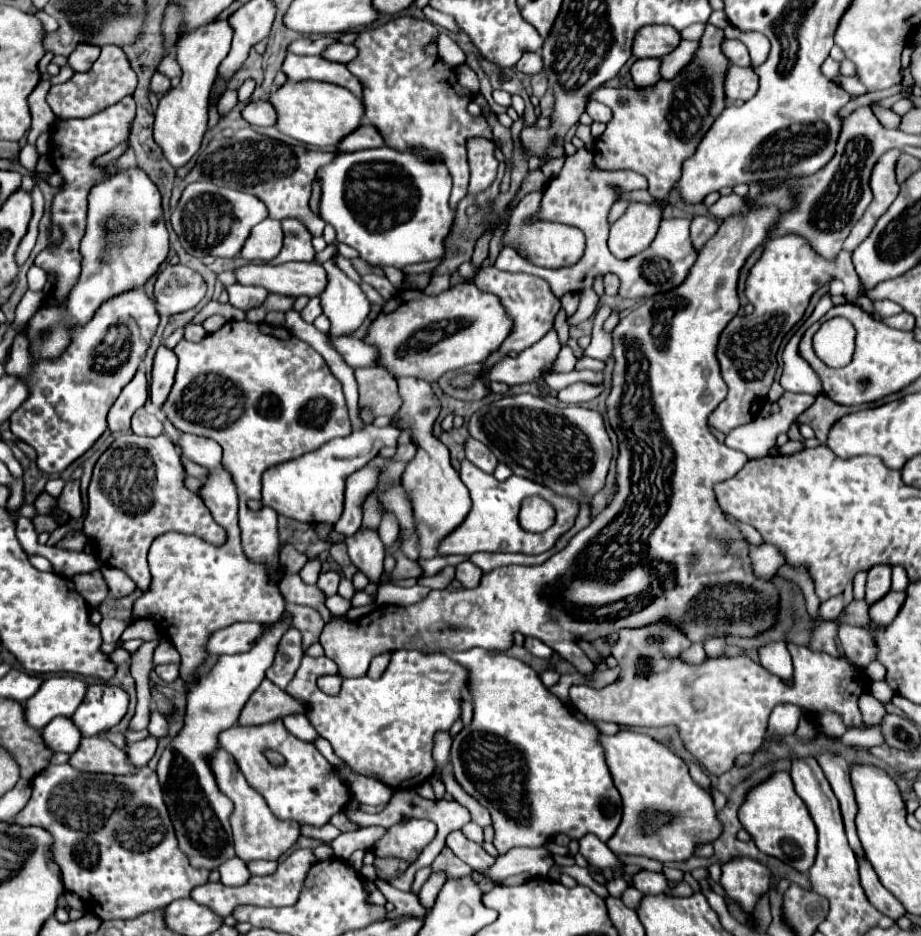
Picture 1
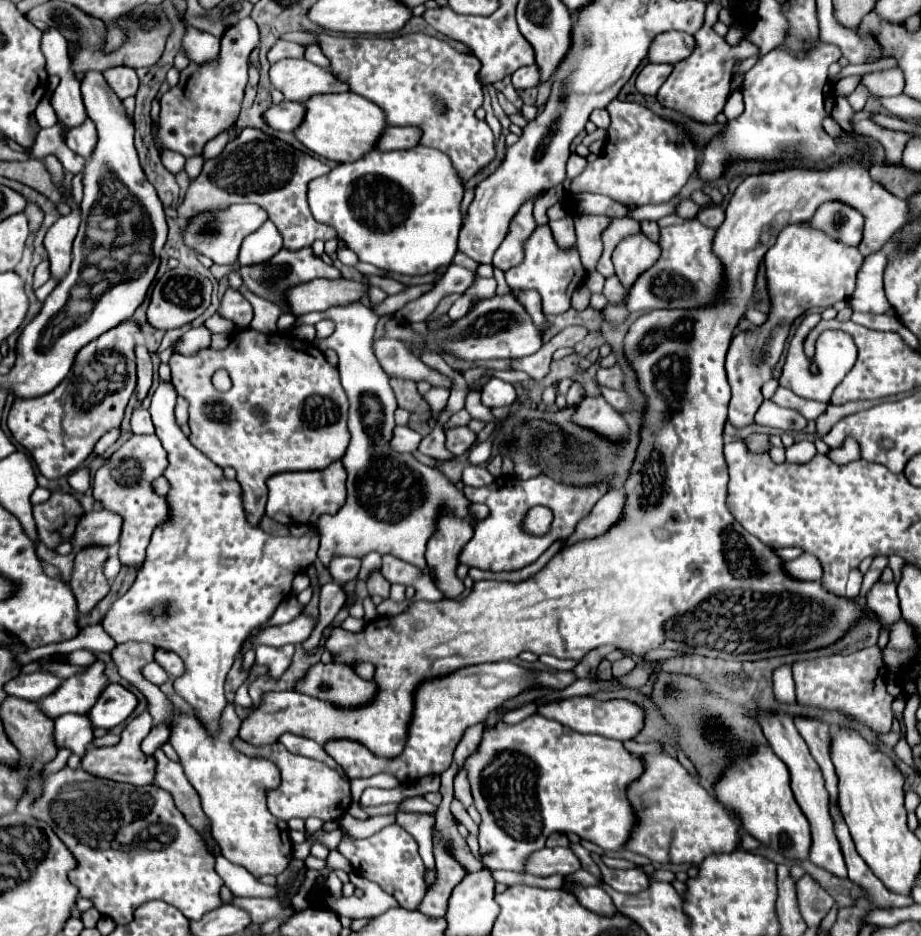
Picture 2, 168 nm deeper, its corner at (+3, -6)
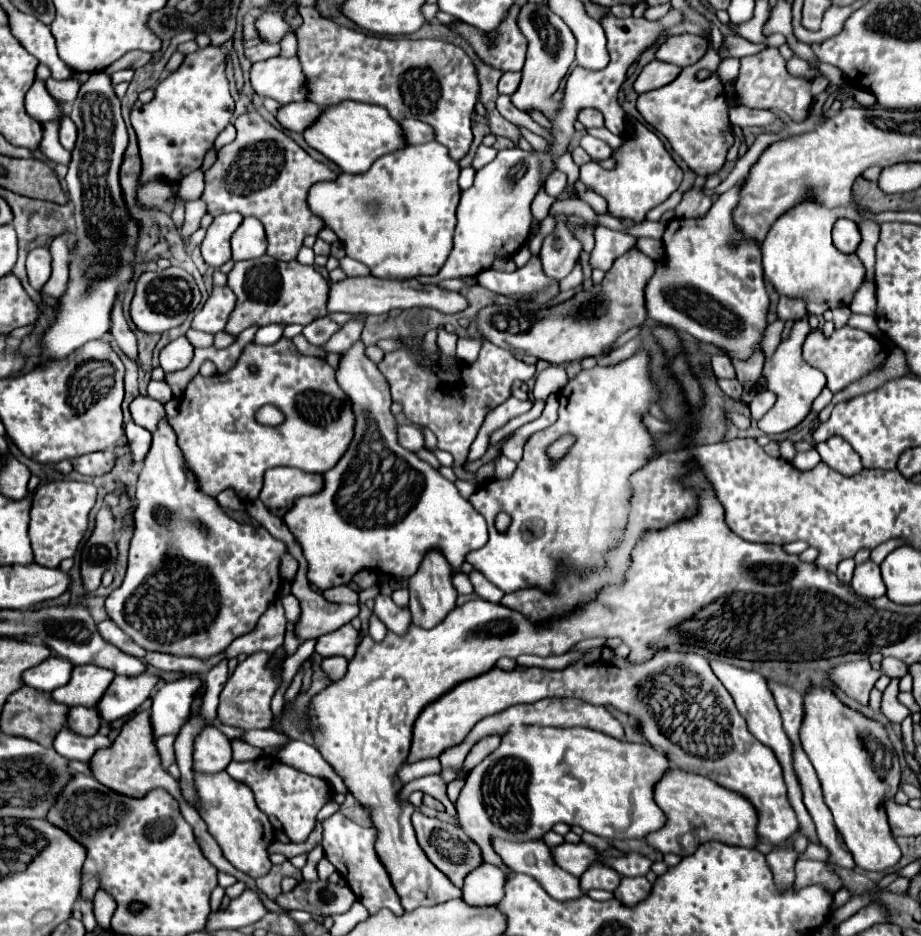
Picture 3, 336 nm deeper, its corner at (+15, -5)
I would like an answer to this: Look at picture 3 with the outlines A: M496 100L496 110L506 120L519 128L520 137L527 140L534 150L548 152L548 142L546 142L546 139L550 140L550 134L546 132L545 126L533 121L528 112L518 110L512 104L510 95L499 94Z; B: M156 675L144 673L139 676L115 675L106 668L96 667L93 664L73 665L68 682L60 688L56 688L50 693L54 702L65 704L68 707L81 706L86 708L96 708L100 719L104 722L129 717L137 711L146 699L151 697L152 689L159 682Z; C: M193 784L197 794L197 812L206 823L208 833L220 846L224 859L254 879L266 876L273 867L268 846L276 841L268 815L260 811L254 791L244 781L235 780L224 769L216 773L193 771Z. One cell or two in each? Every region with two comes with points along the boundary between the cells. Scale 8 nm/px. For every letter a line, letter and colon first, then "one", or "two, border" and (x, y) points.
A: two, border (518, 127), (520, 125), (526, 127), (545, 140)
B: two, border (115, 675), (104, 691), (95, 706)
C: one

